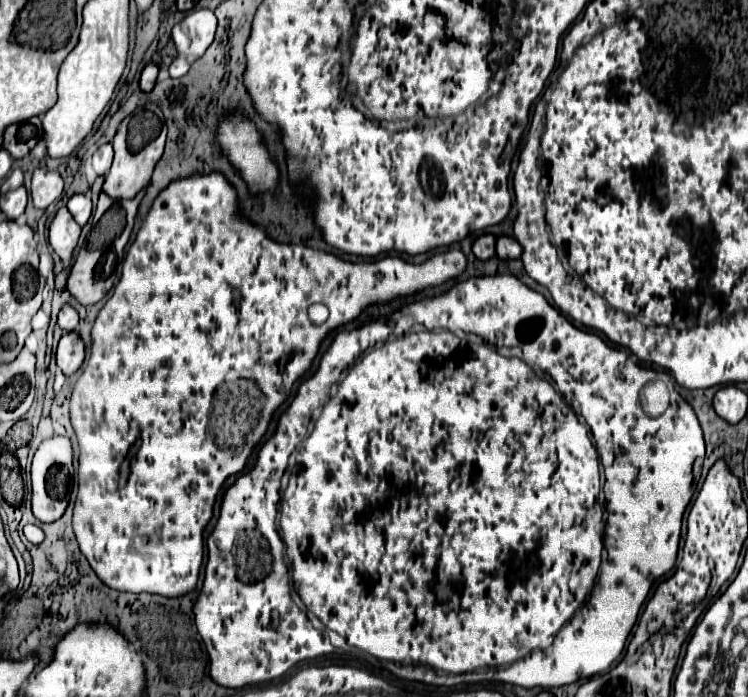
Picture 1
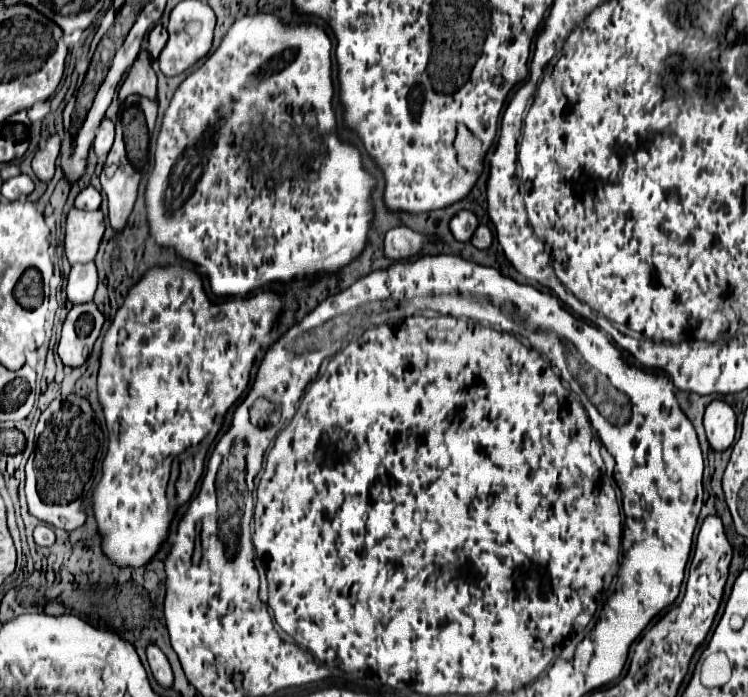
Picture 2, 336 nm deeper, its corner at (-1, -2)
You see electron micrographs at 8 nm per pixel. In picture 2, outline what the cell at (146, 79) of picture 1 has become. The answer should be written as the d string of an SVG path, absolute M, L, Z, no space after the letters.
M154 25L154 29L148 33L148 53L152 59L156 59L162 51L162 47L166 45L166 39L168 39L168 33L164 29L164 25Z

